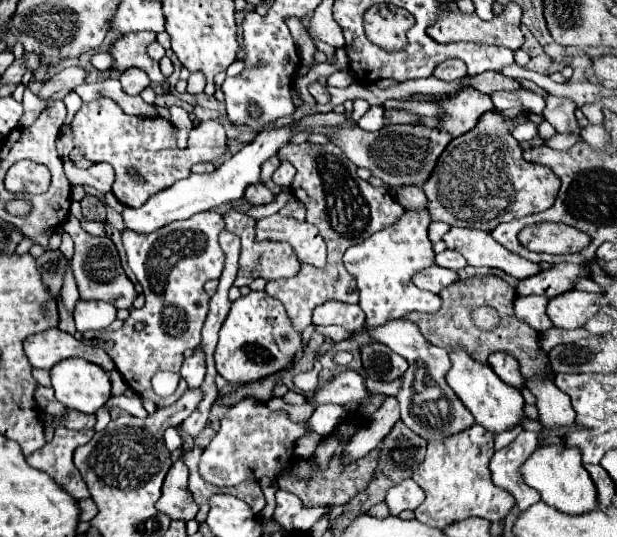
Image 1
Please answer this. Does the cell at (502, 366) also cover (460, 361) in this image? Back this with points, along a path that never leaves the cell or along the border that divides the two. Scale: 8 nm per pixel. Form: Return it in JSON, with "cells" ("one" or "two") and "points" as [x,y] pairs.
{"cells":"two","points":[[488,363],[493,372],[505,384],[520,389]]}

